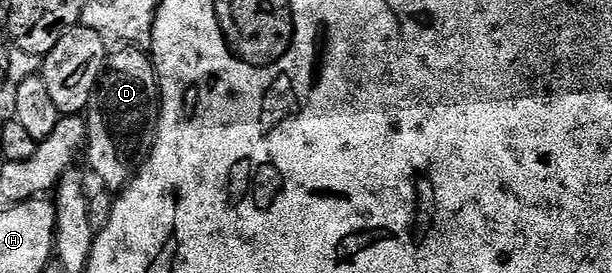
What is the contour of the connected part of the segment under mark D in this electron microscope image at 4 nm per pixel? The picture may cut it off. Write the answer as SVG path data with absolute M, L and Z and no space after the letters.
M116 48L108 55L100 85L86 111L88 149L86 162L109 191L119 192L135 178L152 154L160 123L160 81L156 65L140 48Z

